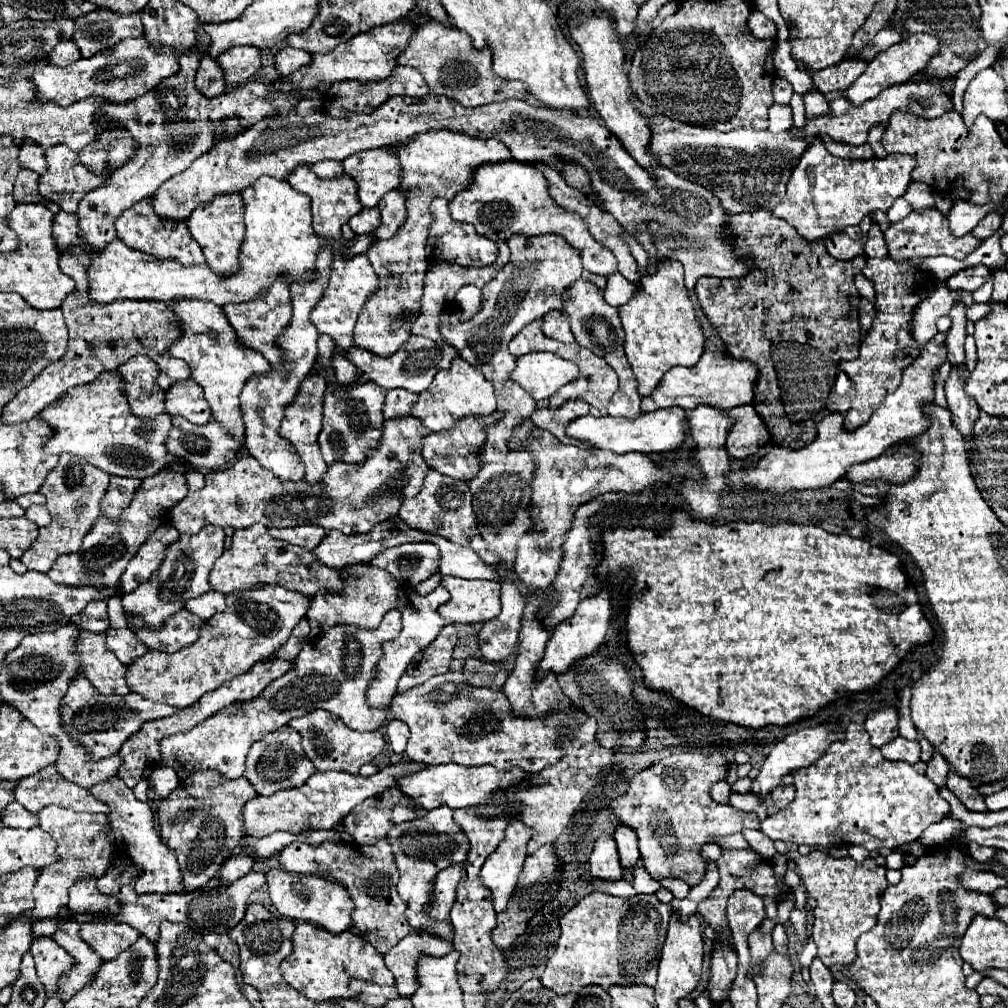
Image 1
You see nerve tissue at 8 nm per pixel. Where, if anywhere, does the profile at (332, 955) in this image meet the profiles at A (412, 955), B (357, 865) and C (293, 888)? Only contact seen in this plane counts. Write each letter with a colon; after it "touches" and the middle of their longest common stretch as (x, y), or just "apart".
A: touches (389, 969)
B: touches (368, 941)
C: touches (323, 927)

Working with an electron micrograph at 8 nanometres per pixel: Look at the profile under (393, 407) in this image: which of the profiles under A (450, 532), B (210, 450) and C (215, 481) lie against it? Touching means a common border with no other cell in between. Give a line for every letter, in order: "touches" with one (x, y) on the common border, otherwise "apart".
A: apart
B: apart
C: touches (398, 416)

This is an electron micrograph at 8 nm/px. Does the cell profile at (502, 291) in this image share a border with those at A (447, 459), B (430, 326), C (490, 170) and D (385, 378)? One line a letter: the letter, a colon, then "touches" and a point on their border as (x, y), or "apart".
A: touches (486, 435)
B: touches (439, 315)
C: touches (557, 234)
D: touches (451, 344)

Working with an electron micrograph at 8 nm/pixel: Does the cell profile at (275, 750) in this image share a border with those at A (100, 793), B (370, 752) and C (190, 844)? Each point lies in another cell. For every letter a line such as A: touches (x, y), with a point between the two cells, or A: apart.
A: apart
B: touches (304, 750)
C: touches (251, 784)

